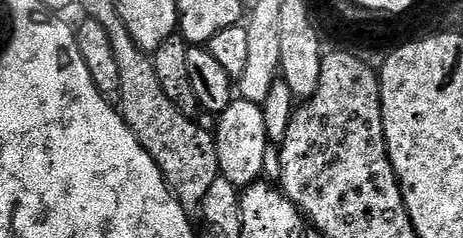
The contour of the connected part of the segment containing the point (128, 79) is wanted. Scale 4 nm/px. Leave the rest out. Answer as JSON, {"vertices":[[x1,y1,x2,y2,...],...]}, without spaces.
{"vertices":[[119,46,113,48,119,95,121,94,120,107,129,127,141,139,141,144,152,153,174,193,186,205,200,205,221,170,214,133,210,129,208,132,207,129,200,128,196,119,180,112,161,88,154,61,148,55,138,55,132,56]]}

